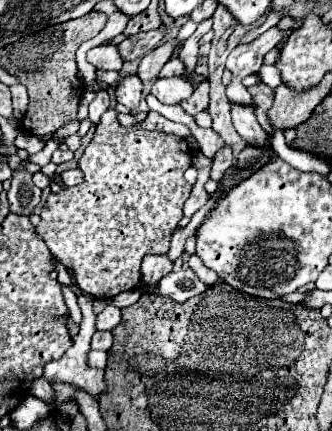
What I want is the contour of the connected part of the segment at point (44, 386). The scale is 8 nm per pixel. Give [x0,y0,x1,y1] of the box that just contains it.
[31,377,53,401]

